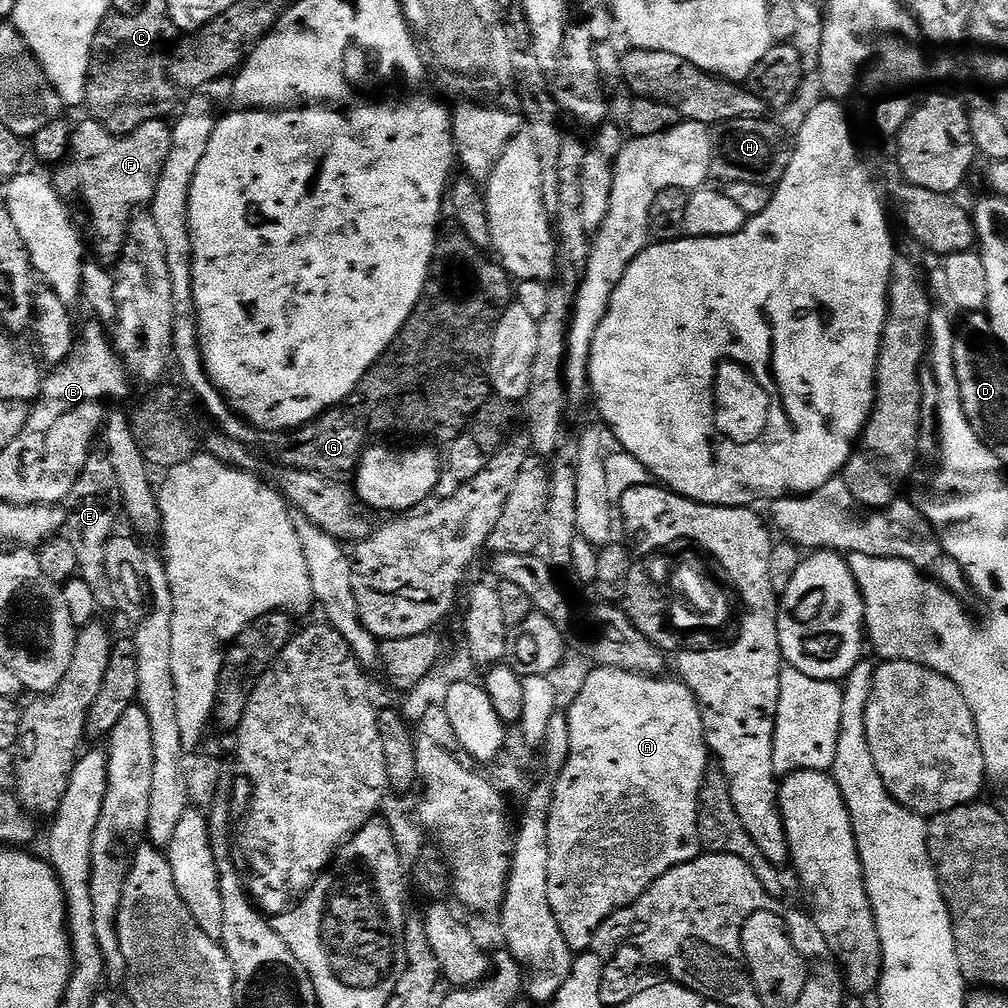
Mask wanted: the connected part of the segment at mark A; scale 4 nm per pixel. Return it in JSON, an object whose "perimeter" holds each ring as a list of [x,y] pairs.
{"perimeter":[[[596,666],[591,669],[589,676],[586,678],[585,686],[578,694],[574,704],[567,708],[566,715],[568,725],[570,726],[570,754],[568,760],[564,763],[564,769],[555,777],[554,789],[552,792],[552,809],[550,810],[550,818],[548,819],[548,849],[550,850],[550,870],[548,871],[548,885],[550,886],[550,910],[554,910],[554,914],[558,918],[558,930],[562,930],[562,938],[566,938],[566,946],[570,946],[573,953],[579,954],[591,949],[592,939],[598,930],[598,926],[602,926],[608,919],[617,912],[619,908],[629,908],[638,898],[642,898],[642,894],[648,892],[648,888],[654,882],[658,882],[658,878],[662,878],[662,874],[666,874],[671,868],[682,866],[686,862],[695,860],[701,855],[702,845],[700,843],[700,831],[698,830],[698,814],[700,813],[700,791],[704,785],[704,776],[710,771],[710,753],[708,750],[708,737],[704,731],[704,714],[700,707],[700,703],[696,700],[696,695],[685,686],[684,681],[679,678],[673,680],[664,680],[665,678],[657,678],[655,676],[643,676],[641,672],[628,672],[625,668],[603,668]]]}

